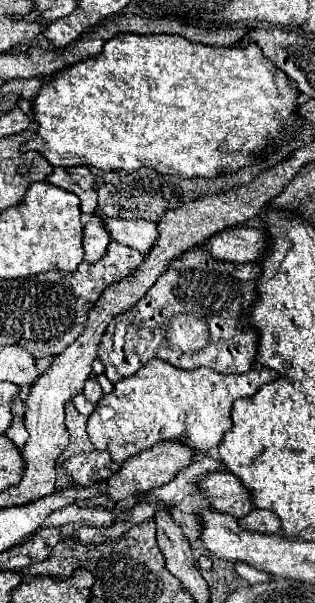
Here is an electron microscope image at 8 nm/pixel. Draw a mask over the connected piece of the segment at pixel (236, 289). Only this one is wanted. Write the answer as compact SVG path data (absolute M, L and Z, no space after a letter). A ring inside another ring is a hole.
M195 246L185 250L177 260L173 260L167 270L157 278L157 282L147 290L147 294L127 312L123 312L121 316L113 318L111 324L107 326L107 332L99 344L99 358L105 364L105 376L115 384L121 378L133 376L139 368L143 368L151 358L161 358L177 368L187 368L187 370L195 370L199 366L207 366L213 368L215 372L221 374L243 374L247 370L251 370L255 366L255 356L257 356L257 344L259 344L259 334L257 330L251 326L249 316L251 316L251 308L257 300L257 288L255 282L261 276L261 268L259 264L247 262L247 264L237 264L237 262L225 262L225 260L215 260L205 246ZM181 312L197 312L199 318L203 318L209 326L211 338L209 344L205 346L205 350L201 350L199 354L183 354L183 352L173 352L167 340L167 326L169 320Z

